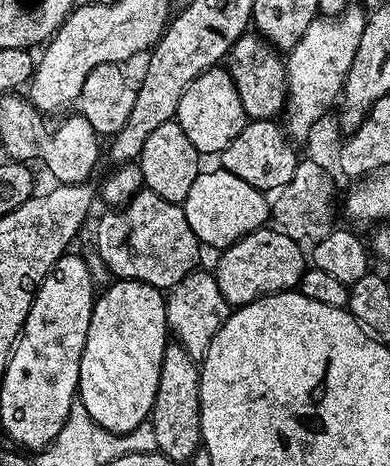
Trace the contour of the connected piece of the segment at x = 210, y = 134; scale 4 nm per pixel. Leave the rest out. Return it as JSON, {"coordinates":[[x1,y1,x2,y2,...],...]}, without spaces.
{"coordinates":[[212,68,201,72,189,88,185,88,185,96,181,96,181,104,177,104,174,121,178,122,181,132,189,136,189,144,197,148,200,156,217,156,241,132,248,121,245,108,241,104,241,96,237,92,231,73,226,68]]}

